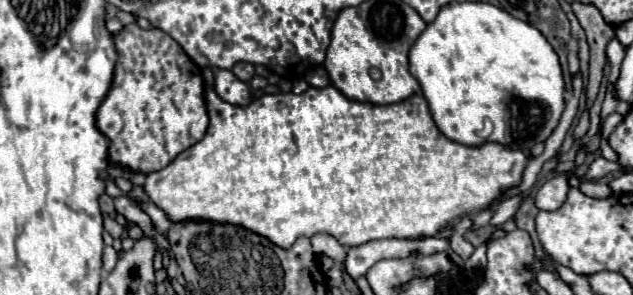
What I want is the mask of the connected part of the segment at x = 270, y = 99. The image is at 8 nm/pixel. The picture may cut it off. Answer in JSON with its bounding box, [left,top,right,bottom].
[145,86,529,250]

